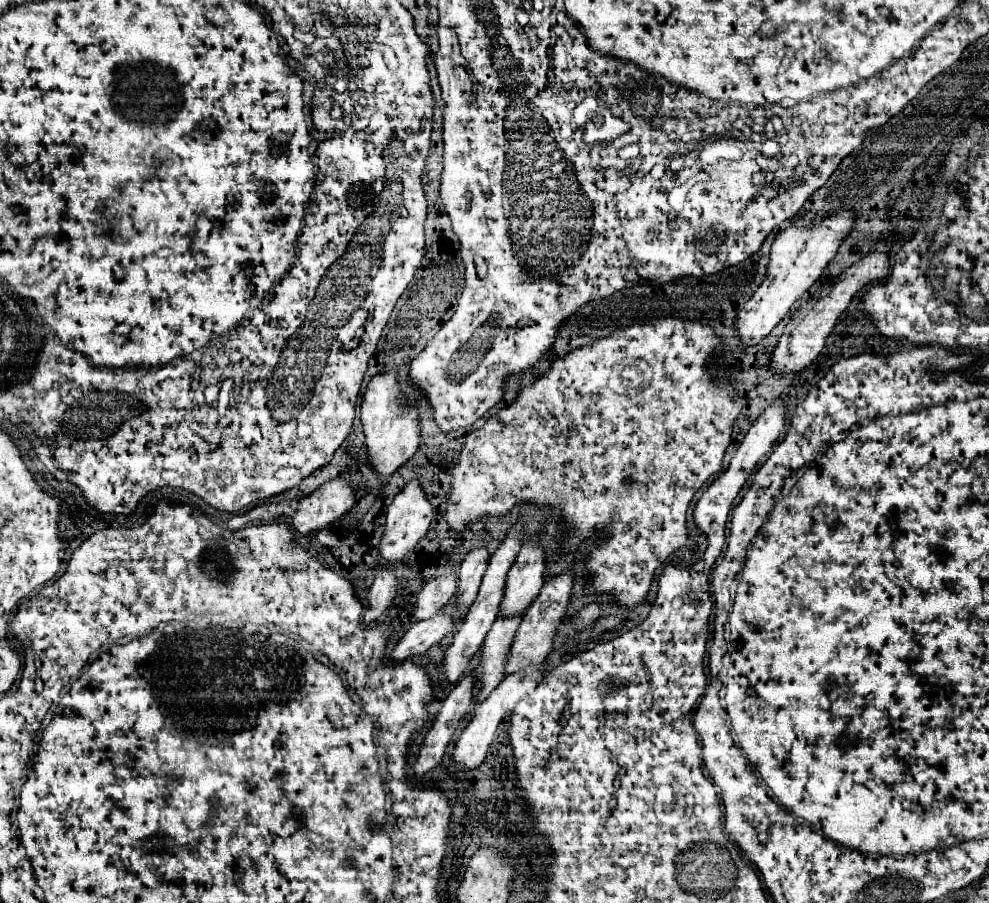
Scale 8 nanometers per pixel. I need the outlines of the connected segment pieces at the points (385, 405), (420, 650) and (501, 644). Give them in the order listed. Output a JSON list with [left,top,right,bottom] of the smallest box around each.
[[362,374,420,486],[390,614,454,662],[476,614,522,704]]

